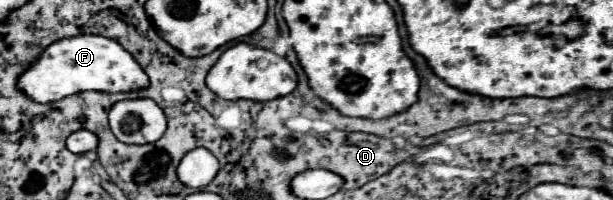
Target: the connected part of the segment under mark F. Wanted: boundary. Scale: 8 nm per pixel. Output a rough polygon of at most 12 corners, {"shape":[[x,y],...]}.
{"shape":[[61,38],[17,78],[39,104],[129,92],[147,74],[111,38]]}

